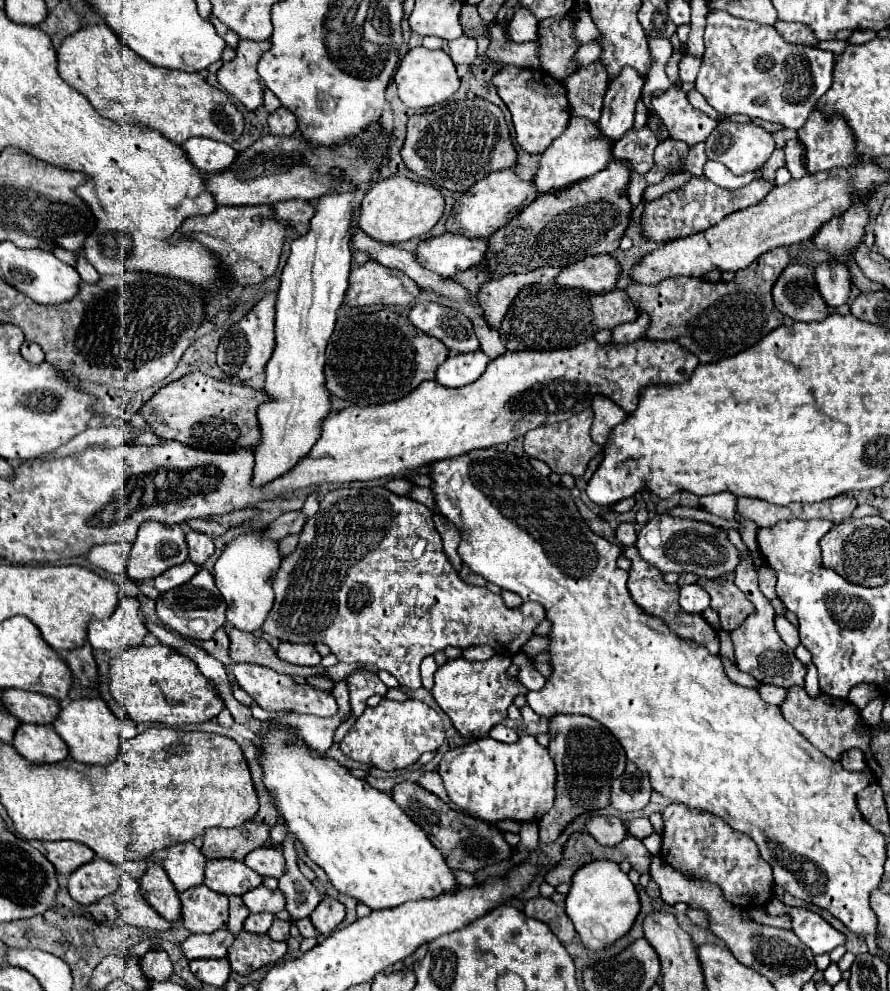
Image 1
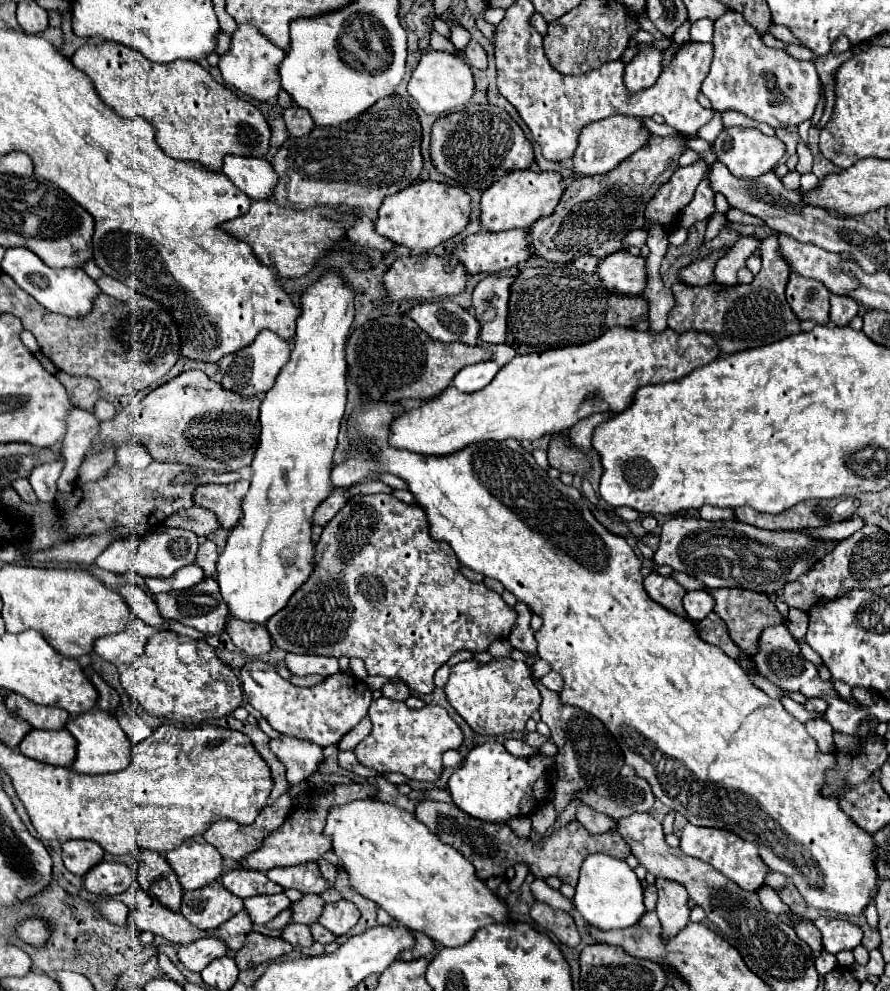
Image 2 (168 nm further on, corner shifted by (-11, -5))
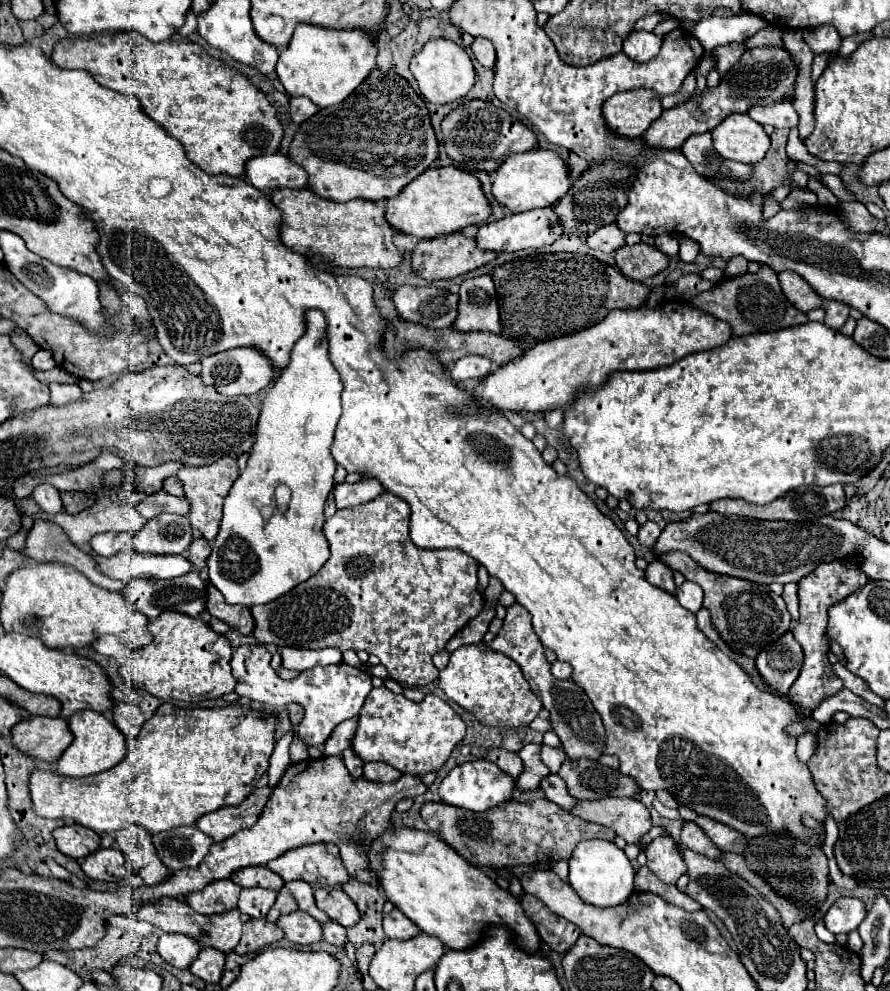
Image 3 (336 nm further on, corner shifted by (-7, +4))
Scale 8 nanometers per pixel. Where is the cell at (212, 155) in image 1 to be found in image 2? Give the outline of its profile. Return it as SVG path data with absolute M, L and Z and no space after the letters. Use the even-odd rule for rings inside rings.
M227 155L223 161L223 173L251 199L271 199L277 187L277 173L265 159L245 159Z

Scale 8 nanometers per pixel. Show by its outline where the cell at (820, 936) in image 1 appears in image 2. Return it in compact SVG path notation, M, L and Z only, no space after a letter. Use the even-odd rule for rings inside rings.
M819 917L815 921L817 929L823 935L823 949L829 953L839 953L843 949L855 949L861 943L863 931L859 925L853 925L845 919L829 919Z

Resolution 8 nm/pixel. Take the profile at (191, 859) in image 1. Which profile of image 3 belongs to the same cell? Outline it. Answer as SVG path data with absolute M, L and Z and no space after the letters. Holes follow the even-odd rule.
M179 826L159 834L153 834L153 844L161 862L177 872L183 868L195 868L209 854L213 840L197 826Z

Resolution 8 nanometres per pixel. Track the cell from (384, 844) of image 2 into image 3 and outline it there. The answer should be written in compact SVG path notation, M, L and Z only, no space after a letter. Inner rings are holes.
M389 828L373 840L367 852L369 870L377 876L387 900L407 914L419 930L441 938L447 948L463 950L479 940L487 924L505 924L517 934L517 944L535 952L541 944L531 920L523 914L519 900L499 888L477 866L469 864L445 840L417 828Z

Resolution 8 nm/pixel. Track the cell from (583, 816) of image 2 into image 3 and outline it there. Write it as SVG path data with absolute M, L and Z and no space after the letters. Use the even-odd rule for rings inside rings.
M549 774L547 778L543 778L543 780L541 780L541 788L545 790L547 800L559 804L559 806L565 808L565 810L569 810L571 804L577 802L577 800L567 792L567 784L563 784L561 776L557 776L557 774Z

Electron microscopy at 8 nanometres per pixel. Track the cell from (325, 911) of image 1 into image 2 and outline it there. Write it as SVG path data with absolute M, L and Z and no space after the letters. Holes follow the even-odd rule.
M337 901L337 903L327 903L323 907L323 913L319 917L319 923L333 931L335 935L345 935L355 927L359 921L359 909L351 901Z

